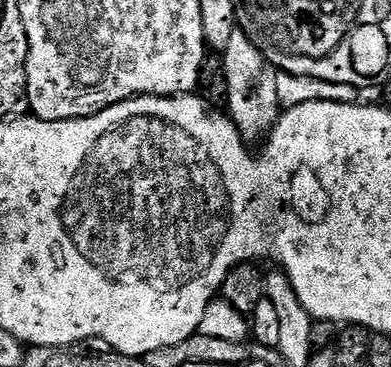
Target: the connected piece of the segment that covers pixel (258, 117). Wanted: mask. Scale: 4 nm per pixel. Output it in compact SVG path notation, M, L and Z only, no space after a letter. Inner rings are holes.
M238 29L233 37L229 37L229 45L221 53L221 58L225 65L225 77L229 81L229 97L225 107L236 129L244 140L266 140L281 114L277 101L277 77L280 72L264 57L261 49L249 41L247 34Z

